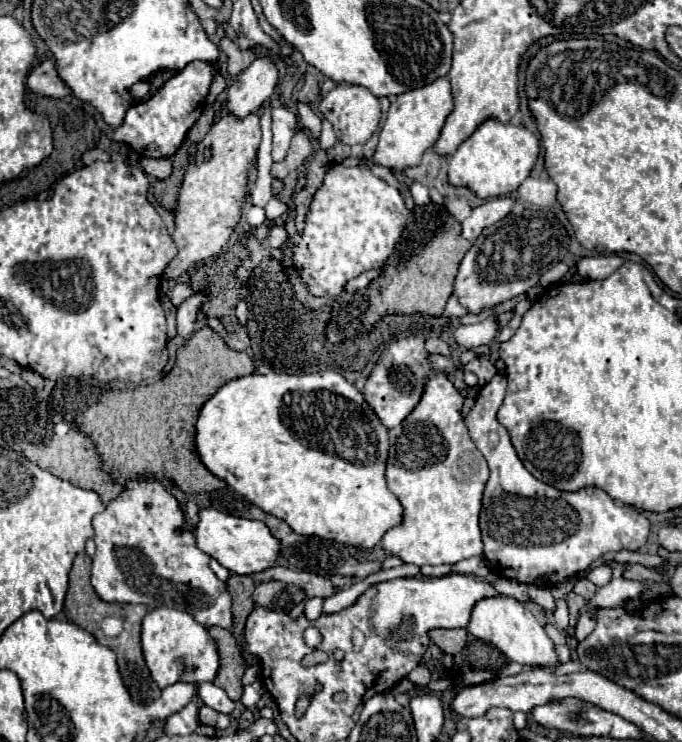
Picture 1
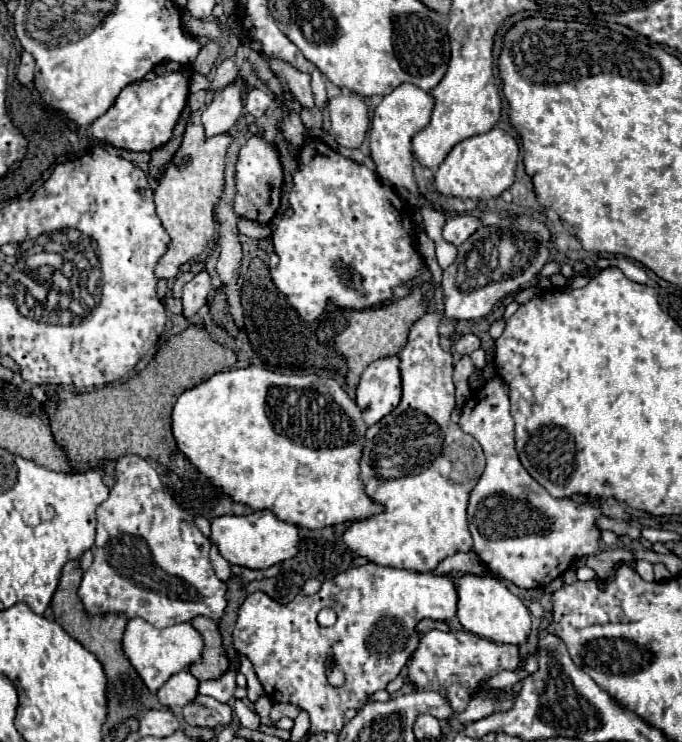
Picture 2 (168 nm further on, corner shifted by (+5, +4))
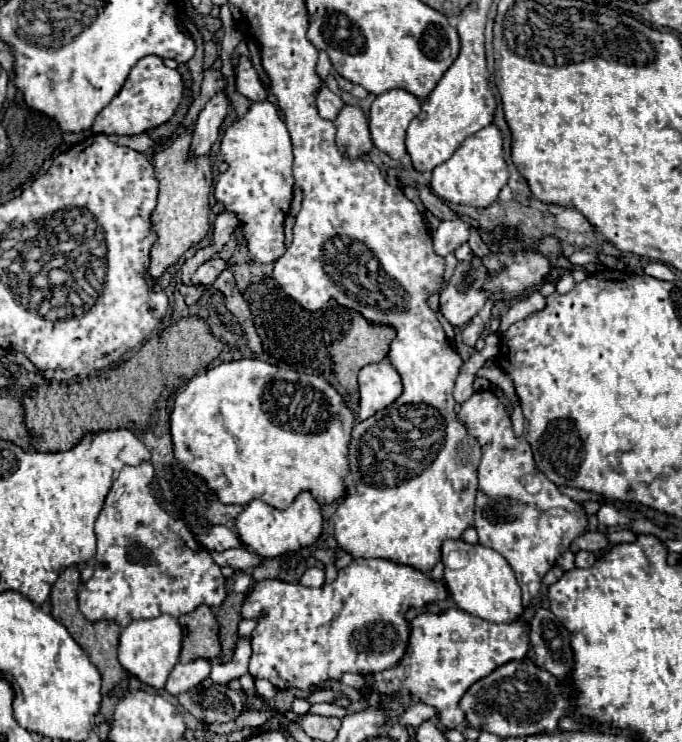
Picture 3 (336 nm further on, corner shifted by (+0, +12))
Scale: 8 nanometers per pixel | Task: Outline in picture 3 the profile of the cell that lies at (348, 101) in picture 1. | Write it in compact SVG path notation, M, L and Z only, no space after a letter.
M344 104L334 124L336 124L338 148L350 158L358 158L362 152L368 152L372 148L368 120L360 106Z

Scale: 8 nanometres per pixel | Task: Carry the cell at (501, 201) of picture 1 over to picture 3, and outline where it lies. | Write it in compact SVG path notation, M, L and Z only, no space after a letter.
M462 218L440 222L440 226L434 232L434 250L440 256L446 256L454 252L462 242L466 242L470 236L470 224Z

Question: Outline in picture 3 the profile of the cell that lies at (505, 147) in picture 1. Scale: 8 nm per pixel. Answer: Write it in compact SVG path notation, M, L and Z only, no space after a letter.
M490 124L476 132L474 136L468 136L458 150L452 154L450 160L442 162L432 172L430 188L436 196L448 202L456 204L470 204L476 208L490 206L496 198L502 186L508 182L508 166L504 162L504 136L502 130L496 124Z

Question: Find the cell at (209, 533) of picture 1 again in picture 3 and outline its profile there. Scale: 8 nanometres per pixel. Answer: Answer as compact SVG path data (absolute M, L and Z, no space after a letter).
M302 492L286 510L276 510L262 500L252 500L236 518L234 530L240 542L262 558L276 558L286 552L300 550L316 542L322 534L322 508L310 492Z

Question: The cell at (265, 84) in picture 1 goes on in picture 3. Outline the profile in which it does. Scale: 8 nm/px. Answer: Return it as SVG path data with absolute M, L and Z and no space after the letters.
M218 92L206 104L206 108L200 112L200 116L194 124L194 130L192 130L194 132L194 138L192 138L192 154L194 156L210 152L212 144L220 136L220 128L228 114L230 114L230 100L228 100L226 92Z

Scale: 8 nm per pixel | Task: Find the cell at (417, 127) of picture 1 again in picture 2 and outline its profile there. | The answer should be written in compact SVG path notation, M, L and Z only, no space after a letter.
M401 84L391 94L383 96L379 106L373 112L371 120L371 132L369 132L369 148L371 158L377 166L377 174L389 184L389 186L403 186L413 196L419 196L417 180L413 176L413 154L411 154L411 138L421 128L425 128L431 120L433 110L433 98L431 94L423 92L421 88L413 84Z

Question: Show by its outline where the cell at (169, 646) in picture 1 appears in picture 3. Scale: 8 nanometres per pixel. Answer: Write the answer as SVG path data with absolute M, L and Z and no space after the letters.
M162 614L152 620L134 620L120 632L120 646L118 646L118 660L120 664L138 676L142 682L164 688L168 674L178 664L178 656L182 652L182 624L178 618Z

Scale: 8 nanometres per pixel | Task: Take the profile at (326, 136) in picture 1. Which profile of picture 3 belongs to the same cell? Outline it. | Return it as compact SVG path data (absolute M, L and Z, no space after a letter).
M320 52L320 58L318 58L318 64L316 64L316 72L320 76L320 80L326 80L326 76L330 74L332 70L332 64L330 64L330 58L326 56L326 52Z

